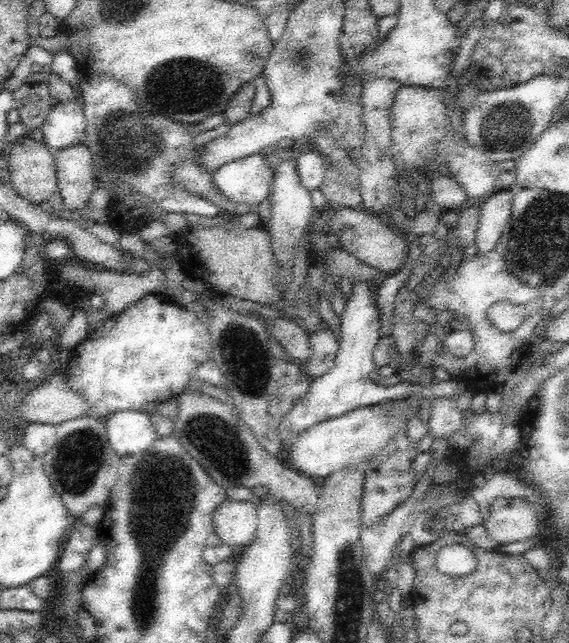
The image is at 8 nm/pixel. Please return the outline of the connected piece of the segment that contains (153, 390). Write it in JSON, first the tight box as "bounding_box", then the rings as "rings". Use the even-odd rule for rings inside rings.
{"bounding_box":[66,296,210,420],"rings":[[[144,296],[133,306],[110,318],[104,332],[88,336],[70,352],[66,380],[69,388],[82,397],[87,414],[97,420],[120,410],[142,410],[146,402],[164,402],[177,397],[194,378],[194,370],[210,360],[210,332],[204,320],[178,304],[158,304],[158,296]]]}

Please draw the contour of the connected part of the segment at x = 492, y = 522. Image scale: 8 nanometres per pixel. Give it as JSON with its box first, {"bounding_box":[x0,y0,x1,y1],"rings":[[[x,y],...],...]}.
{"bounding_box":[483,498,539,545],"rings":[[[498,498],[490,506],[483,527],[490,538],[504,545],[532,541],[537,534],[539,509],[525,499]]]}

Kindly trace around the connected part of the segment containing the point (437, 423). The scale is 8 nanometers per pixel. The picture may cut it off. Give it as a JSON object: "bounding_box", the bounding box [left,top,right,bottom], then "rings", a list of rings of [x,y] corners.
{"bounding_box":[430,397,467,438],"rings":[[[446,397],[446,400],[432,399],[432,414],[430,414],[430,432],[433,437],[450,438],[456,430],[460,430],[465,424],[467,414],[462,412],[454,400]]]}

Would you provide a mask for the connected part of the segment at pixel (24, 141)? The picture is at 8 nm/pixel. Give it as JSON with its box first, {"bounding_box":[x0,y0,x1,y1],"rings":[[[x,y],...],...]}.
{"bounding_box":[8,134,58,204],"rings":[[[26,134],[12,144],[8,164],[13,189],[32,204],[47,202],[58,191],[53,151]]]}

